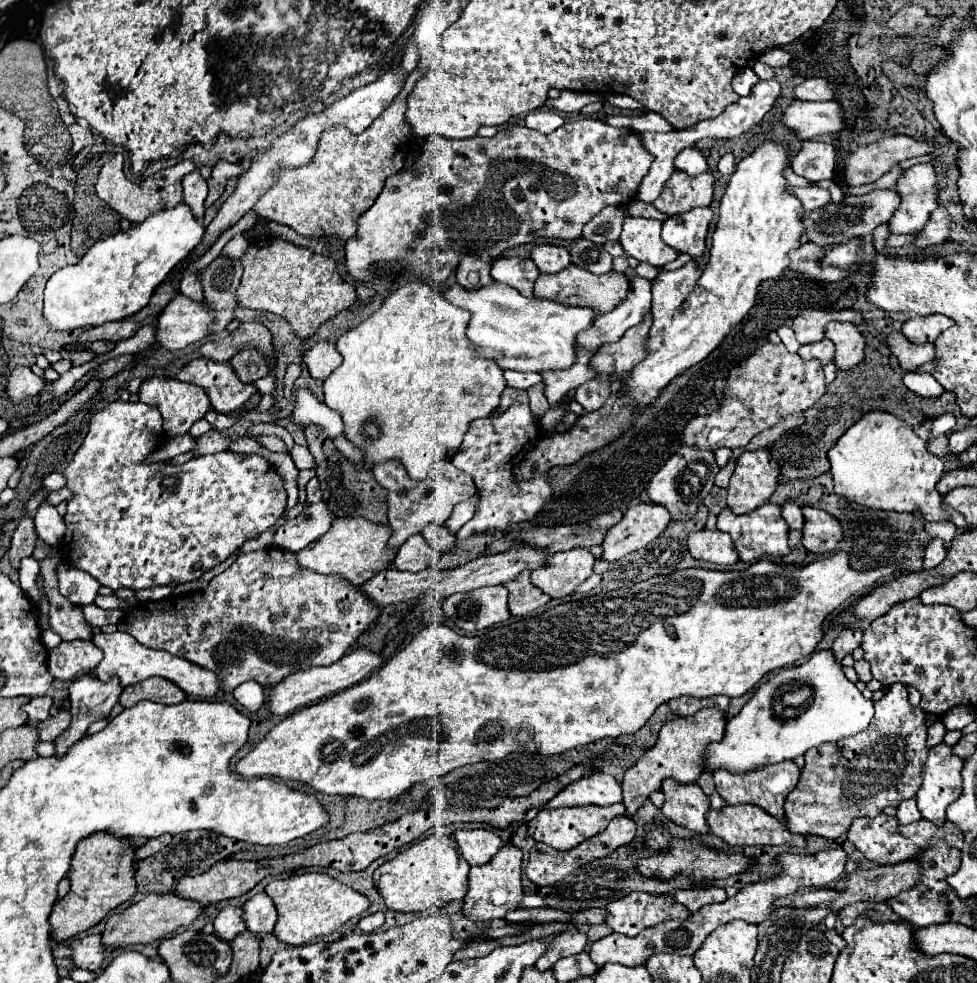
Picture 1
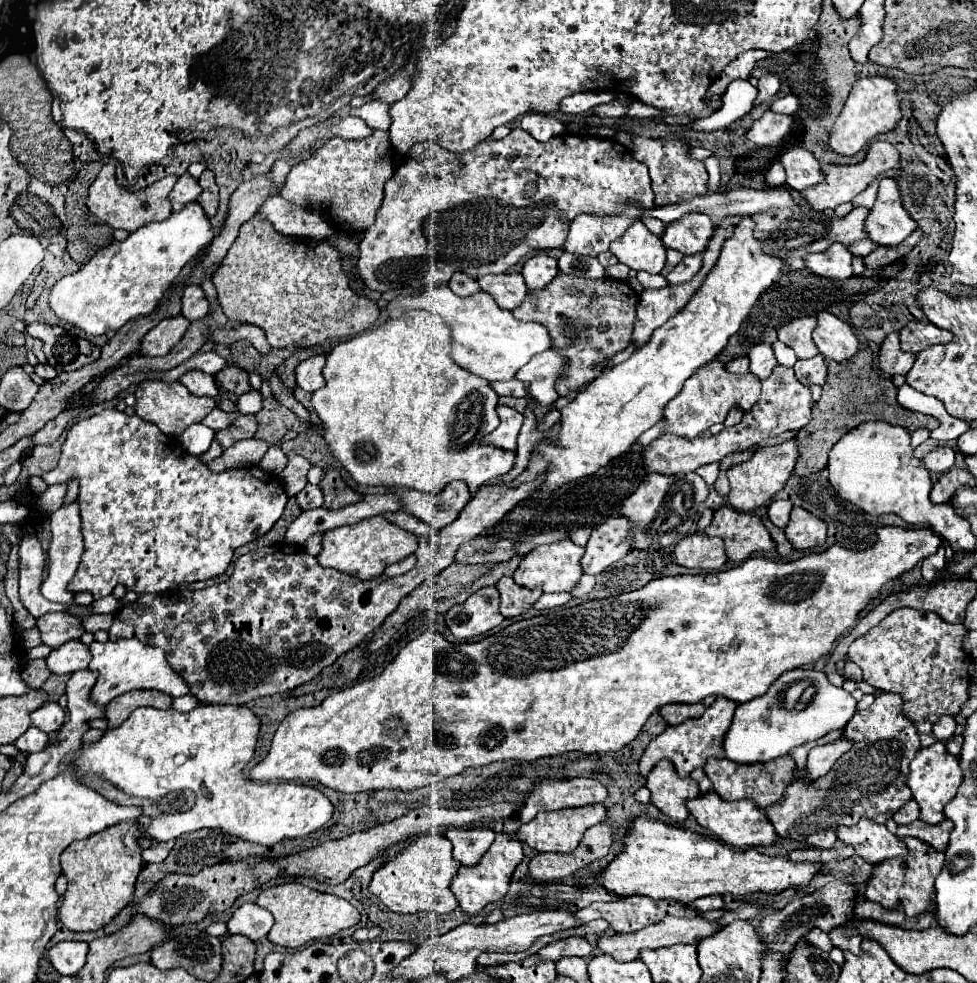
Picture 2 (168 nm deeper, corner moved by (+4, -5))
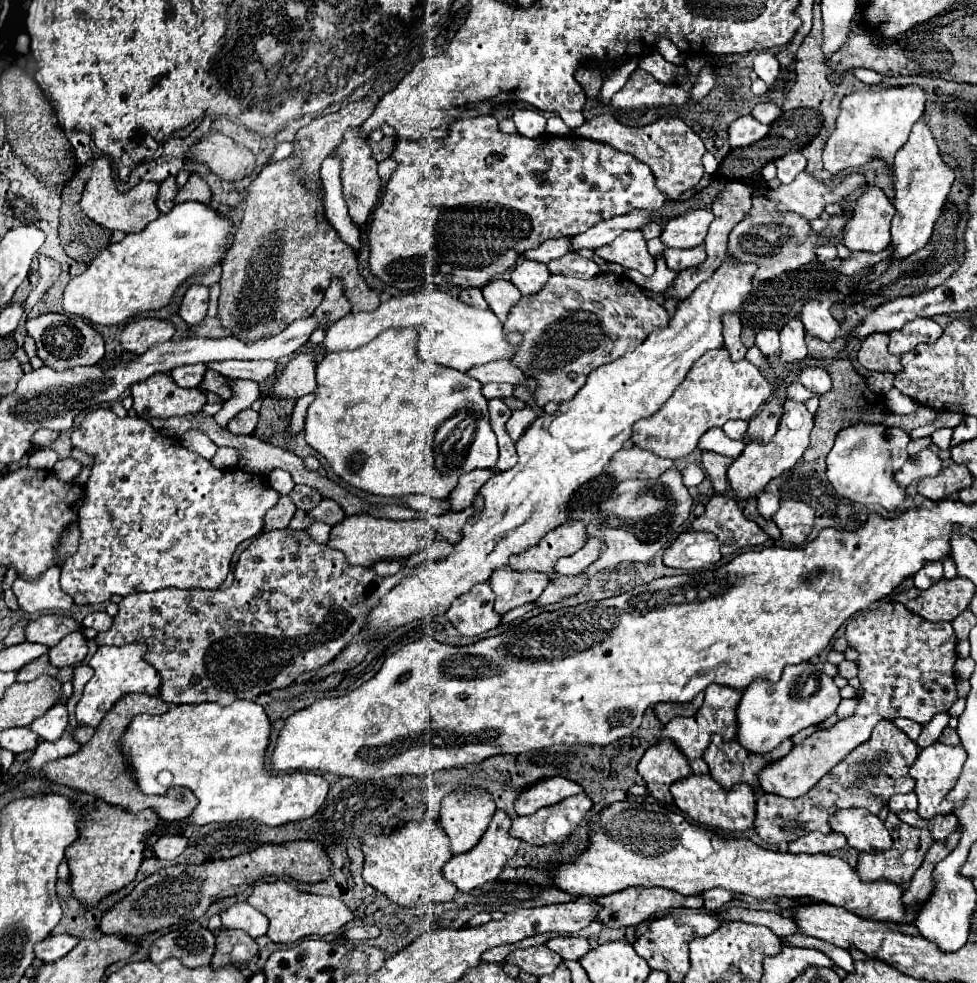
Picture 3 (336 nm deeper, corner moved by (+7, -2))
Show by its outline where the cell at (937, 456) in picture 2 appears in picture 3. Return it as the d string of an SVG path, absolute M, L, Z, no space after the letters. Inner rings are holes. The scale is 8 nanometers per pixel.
M926 448L926 450L922 450L916 456L906 460L906 464L896 472L896 482L902 488L908 488L910 484L914 484L922 478L936 476L938 470L942 470L942 460L938 458L936 452Z

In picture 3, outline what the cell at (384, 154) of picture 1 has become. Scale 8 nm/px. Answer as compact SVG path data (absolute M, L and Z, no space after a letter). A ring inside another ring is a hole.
M350 128L344 134L344 140L338 146L338 152L342 156L342 186L344 186L344 198L350 208L350 218L356 226L364 226L380 196L380 178L376 172L378 164L372 160L372 156L370 156L372 152L370 152L370 146L366 144L366 140L358 136L358 128Z

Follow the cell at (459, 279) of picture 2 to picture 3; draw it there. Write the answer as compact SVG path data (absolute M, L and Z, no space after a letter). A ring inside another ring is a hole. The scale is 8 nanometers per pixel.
M464 288L458 296L462 302L466 302L468 306L474 306L474 308L482 308L482 310L488 310L488 304L482 296L482 292L478 288Z

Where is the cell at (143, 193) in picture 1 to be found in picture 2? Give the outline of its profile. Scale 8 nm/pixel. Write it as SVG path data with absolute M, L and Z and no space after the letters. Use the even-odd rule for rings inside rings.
M105 163L103 169L99 171L97 179L89 187L87 207L89 207L89 211L93 211L93 215L97 215L103 223L111 225L113 229L125 229L125 231L133 233L133 231L137 231L139 227L151 223L151 221L165 221L171 215L169 191L173 189L175 181L177 181L177 175L167 175L167 177L155 181L153 185L149 185L149 187L137 191L137 193L131 193L131 191L117 185L115 165Z

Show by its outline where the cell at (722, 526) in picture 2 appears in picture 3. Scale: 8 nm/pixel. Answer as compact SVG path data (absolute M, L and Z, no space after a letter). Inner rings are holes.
M714 494L708 500L706 512L694 518L692 528L716 534L720 542L720 552L724 556L760 546L768 540L766 532L756 522L744 518L738 504L730 496L722 494Z

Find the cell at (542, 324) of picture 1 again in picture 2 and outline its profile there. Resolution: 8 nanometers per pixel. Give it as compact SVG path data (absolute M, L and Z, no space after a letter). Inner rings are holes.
M439 285L433 289L427 289L421 295L415 297L397 297L391 301L385 311L387 317L399 317L407 309L427 309L431 313L437 313L445 319L445 323L451 325L451 341L453 341L453 361L467 369L469 373L475 373L487 381L509 381L515 377L515 373L531 361L533 355L543 353L553 347L549 333L545 331L545 325L541 323L525 323L513 317L511 311L501 309L489 293L479 291L471 297L459 297L455 295L447 285Z

